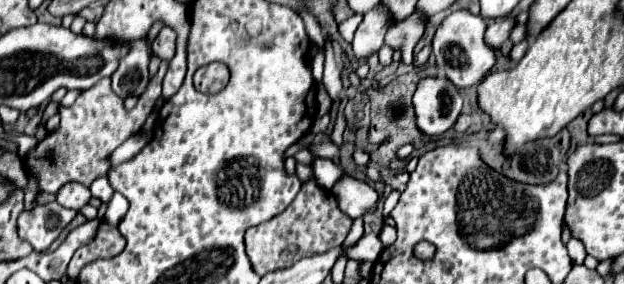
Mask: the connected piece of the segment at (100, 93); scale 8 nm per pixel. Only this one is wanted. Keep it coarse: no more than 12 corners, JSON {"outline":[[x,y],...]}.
{"outline":[[161,61],[134,109],[110,79],[60,107],[56,131],[24,157],[28,177],[56,195],[90,183],[161,96]]}

